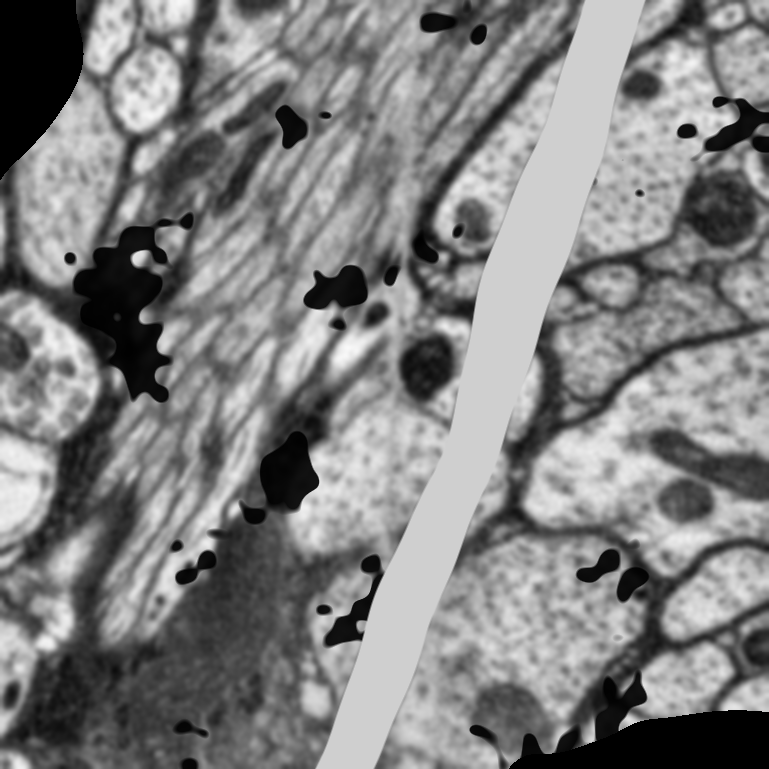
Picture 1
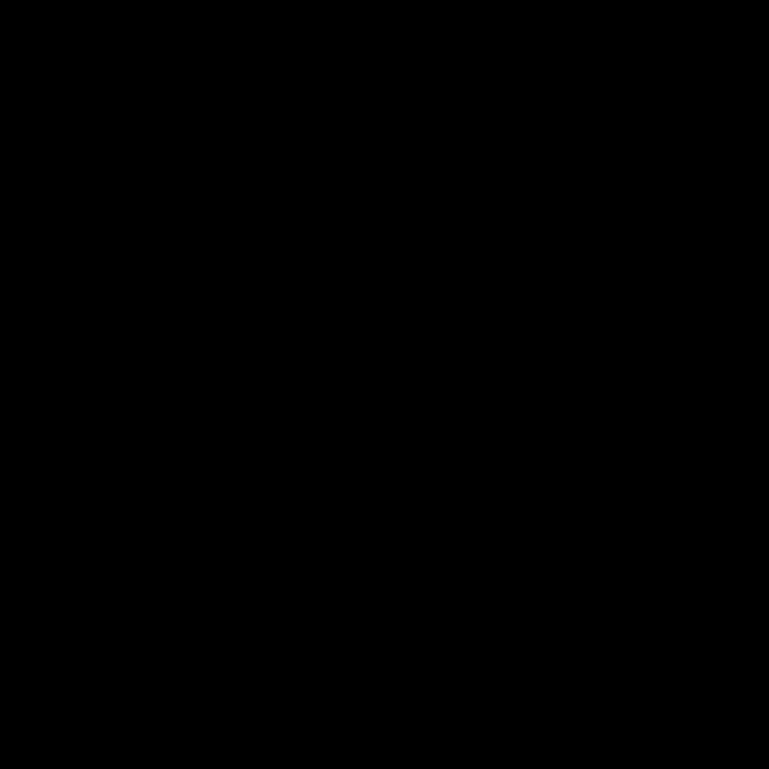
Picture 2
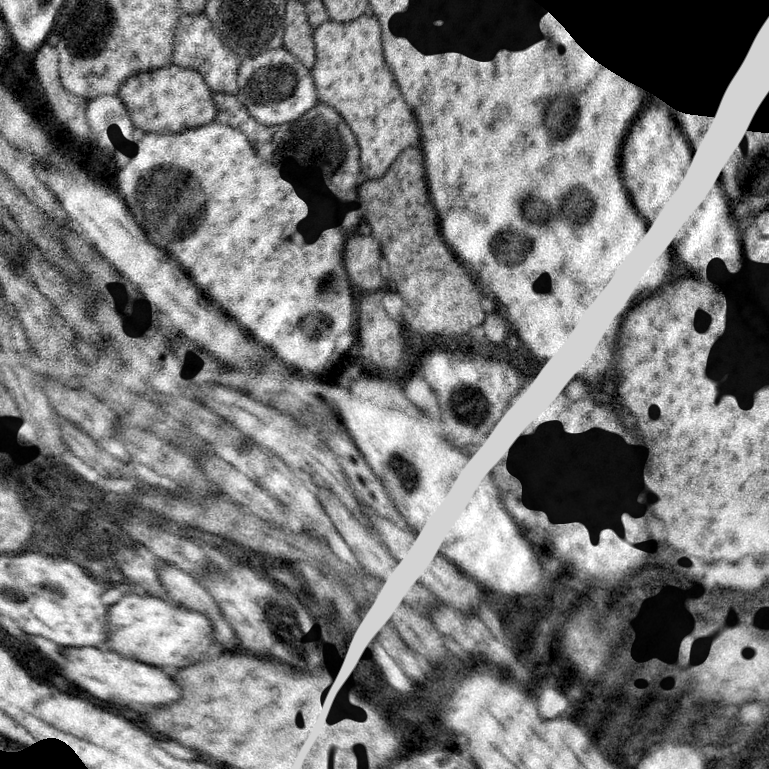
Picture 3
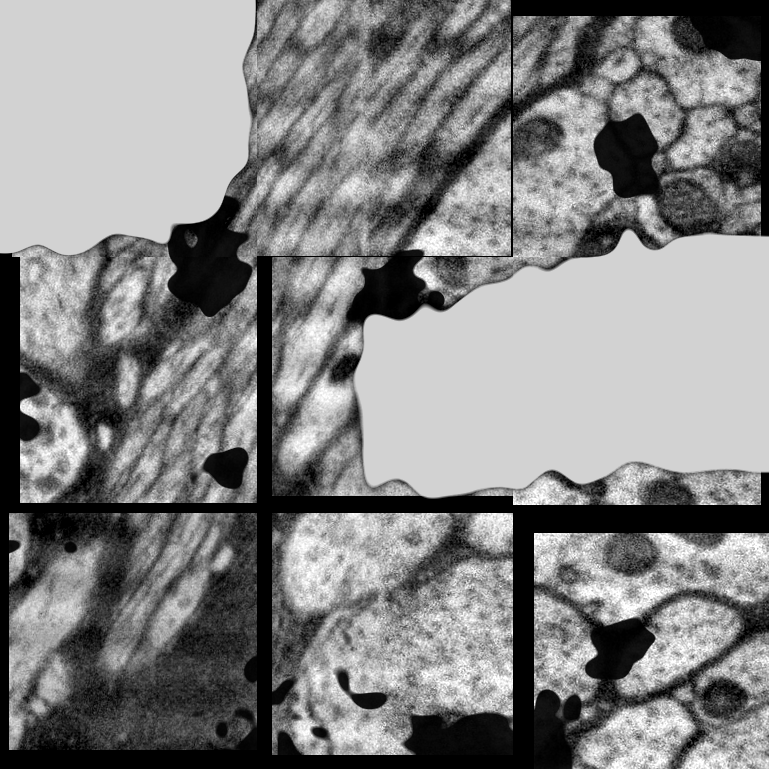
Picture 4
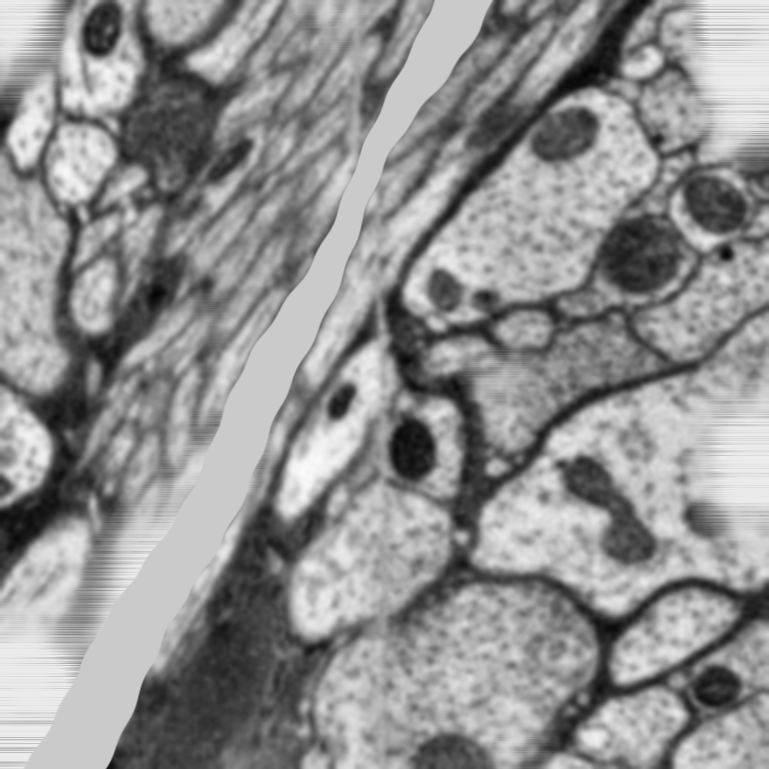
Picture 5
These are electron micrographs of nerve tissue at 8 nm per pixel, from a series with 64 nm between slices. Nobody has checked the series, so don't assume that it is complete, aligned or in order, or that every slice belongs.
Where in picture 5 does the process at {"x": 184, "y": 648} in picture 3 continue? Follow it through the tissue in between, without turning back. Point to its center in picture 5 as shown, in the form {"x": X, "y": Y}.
{"x": 80, "y": 154}

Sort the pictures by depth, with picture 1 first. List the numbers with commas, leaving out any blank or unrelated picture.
1, 4, 5, 3

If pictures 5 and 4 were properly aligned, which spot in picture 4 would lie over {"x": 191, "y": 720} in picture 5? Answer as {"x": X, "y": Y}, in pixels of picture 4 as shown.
{"x": 175, "y": 688}

